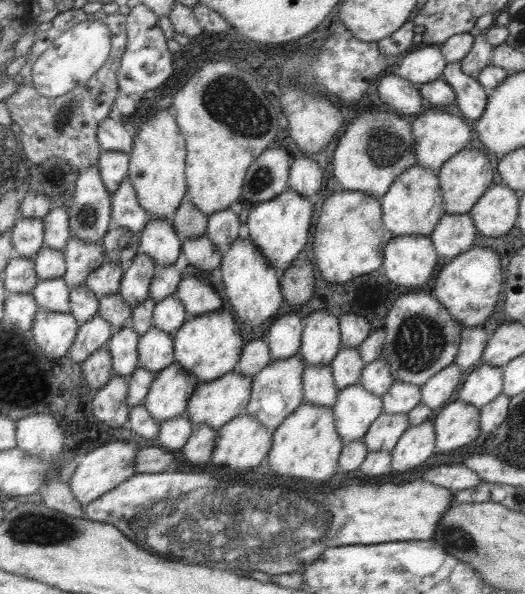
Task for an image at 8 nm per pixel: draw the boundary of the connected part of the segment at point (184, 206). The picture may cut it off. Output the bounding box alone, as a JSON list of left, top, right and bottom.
[173,192,208,238]

